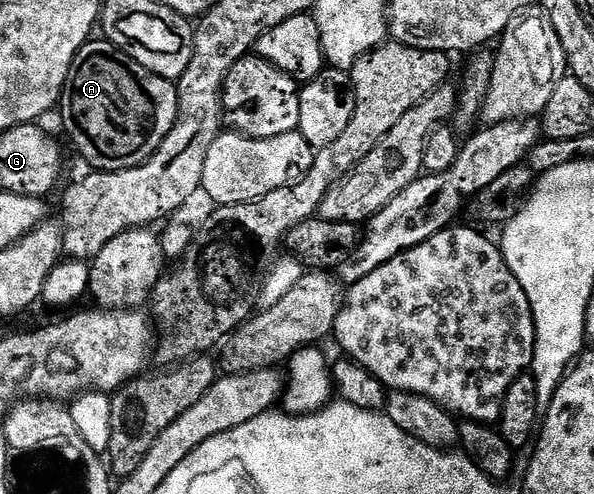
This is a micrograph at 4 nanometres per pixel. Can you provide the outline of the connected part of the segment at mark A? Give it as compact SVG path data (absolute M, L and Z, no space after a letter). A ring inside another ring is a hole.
M88 40L71 61L57 115L76 152L91 165L88 167L92 171L128 170L148 162L159 149L153 142L159 102L155 96L149 98L139 84L139 76L147 71L145 67L128 64L110 42L95 41Z

